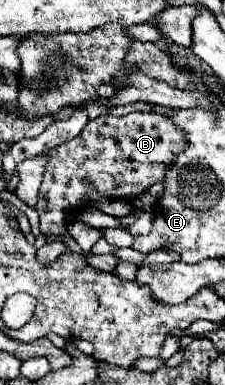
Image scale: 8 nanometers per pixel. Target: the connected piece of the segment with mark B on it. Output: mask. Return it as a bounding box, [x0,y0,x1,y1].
[36,112,186,242]

